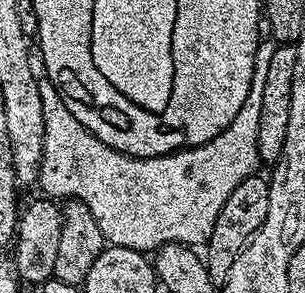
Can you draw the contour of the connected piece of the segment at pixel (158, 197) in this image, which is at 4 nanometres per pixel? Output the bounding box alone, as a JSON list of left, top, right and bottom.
[37,37,276,253]

